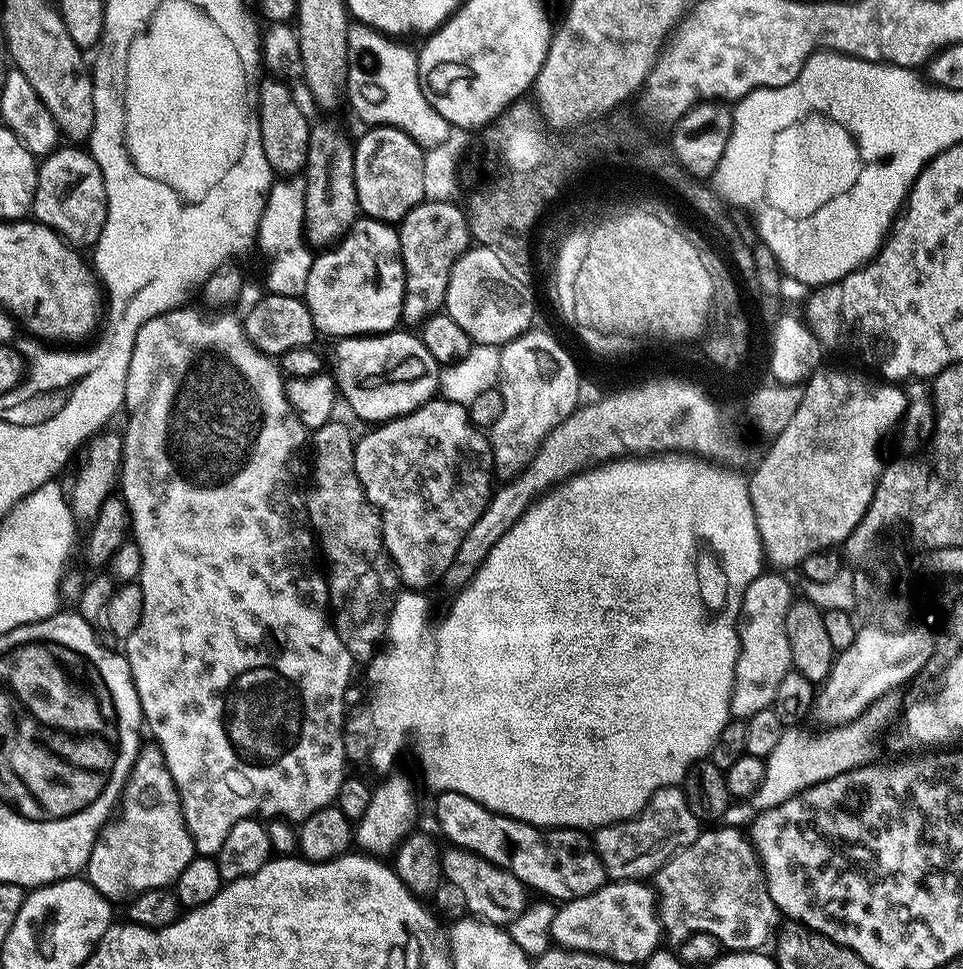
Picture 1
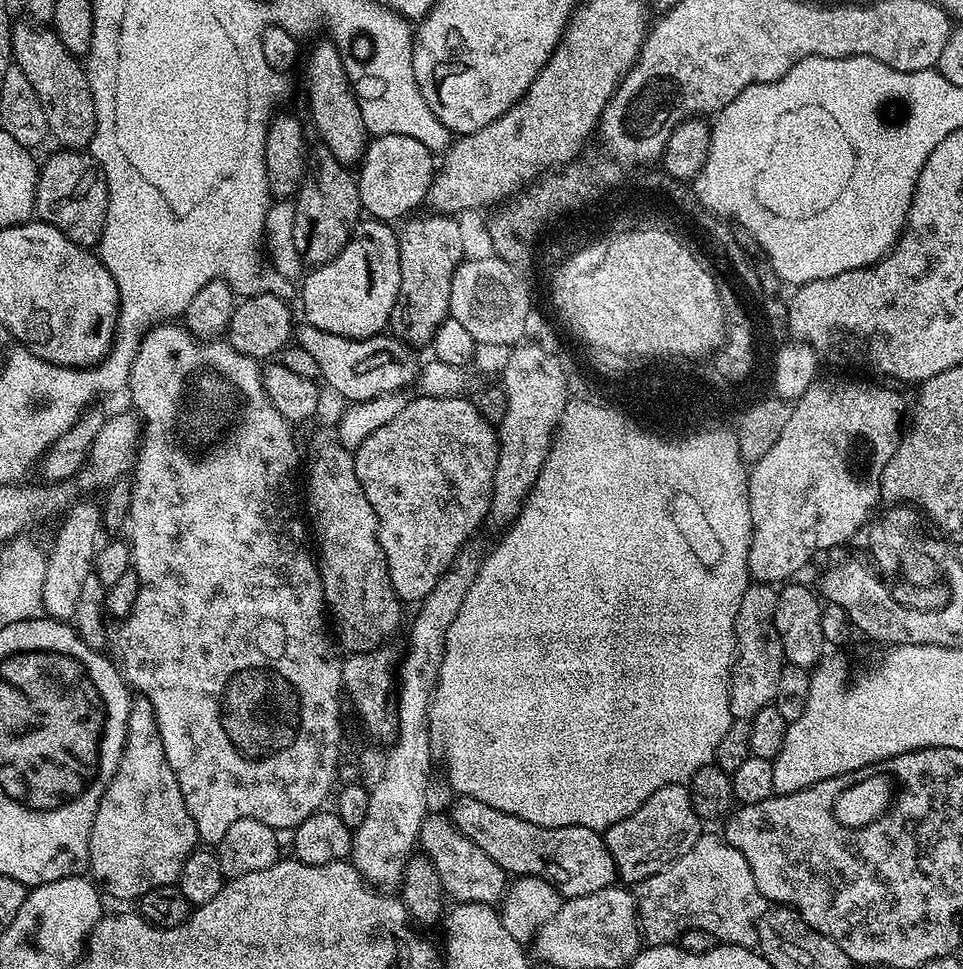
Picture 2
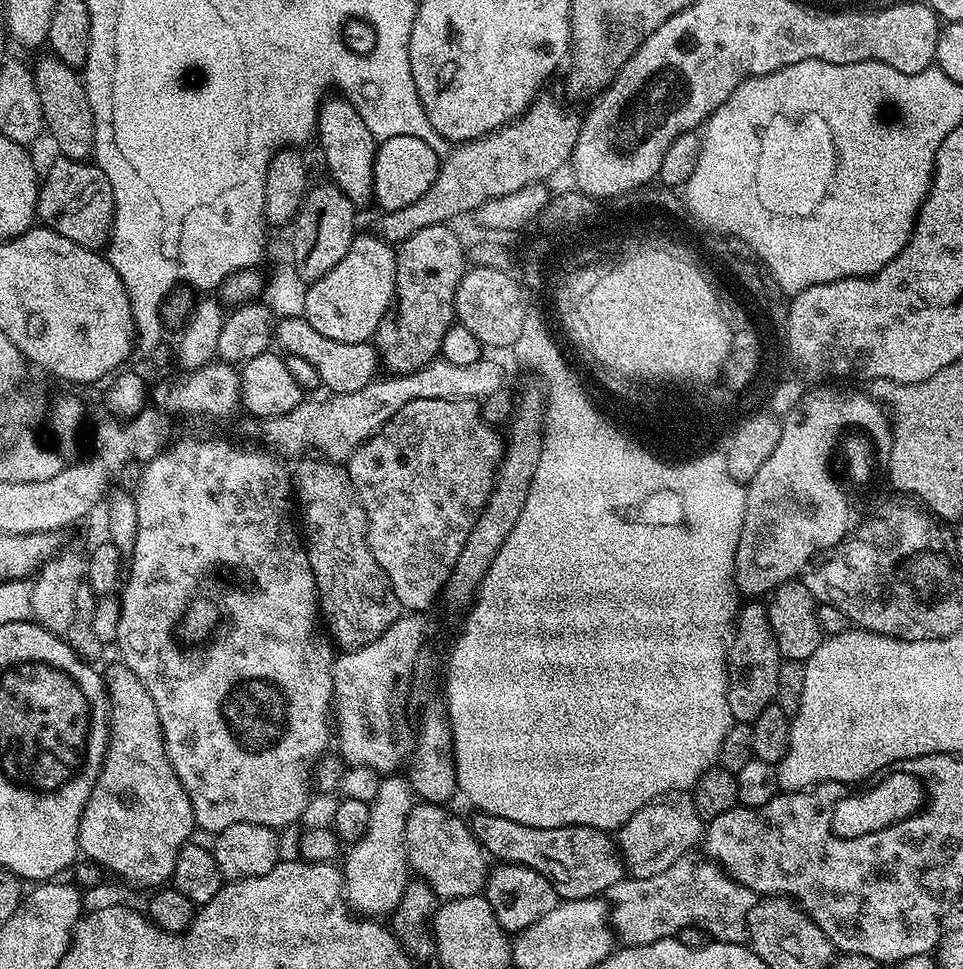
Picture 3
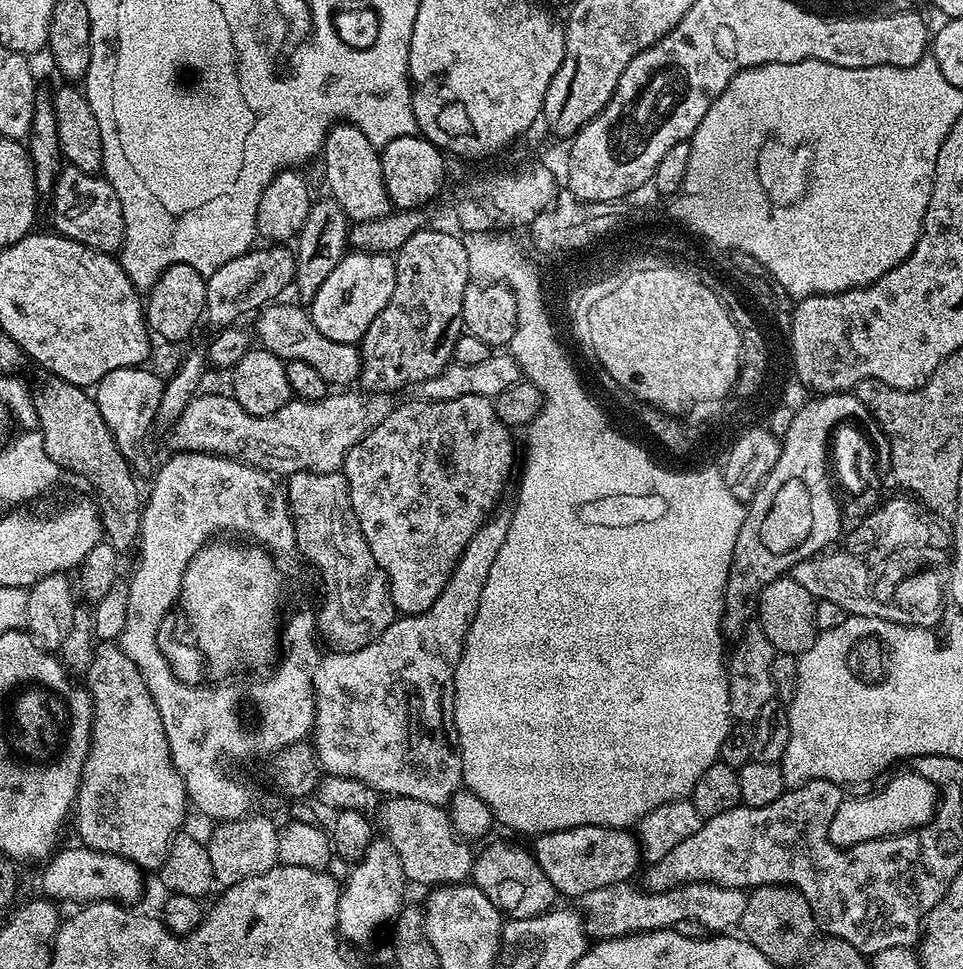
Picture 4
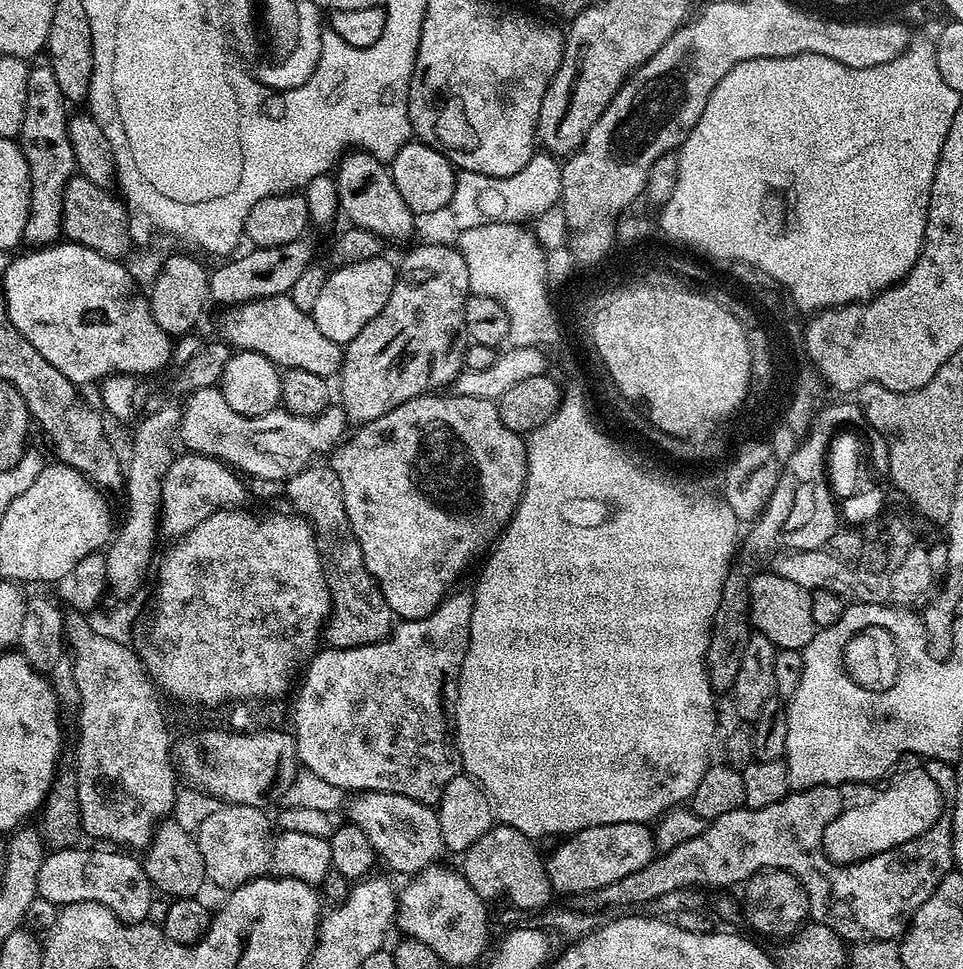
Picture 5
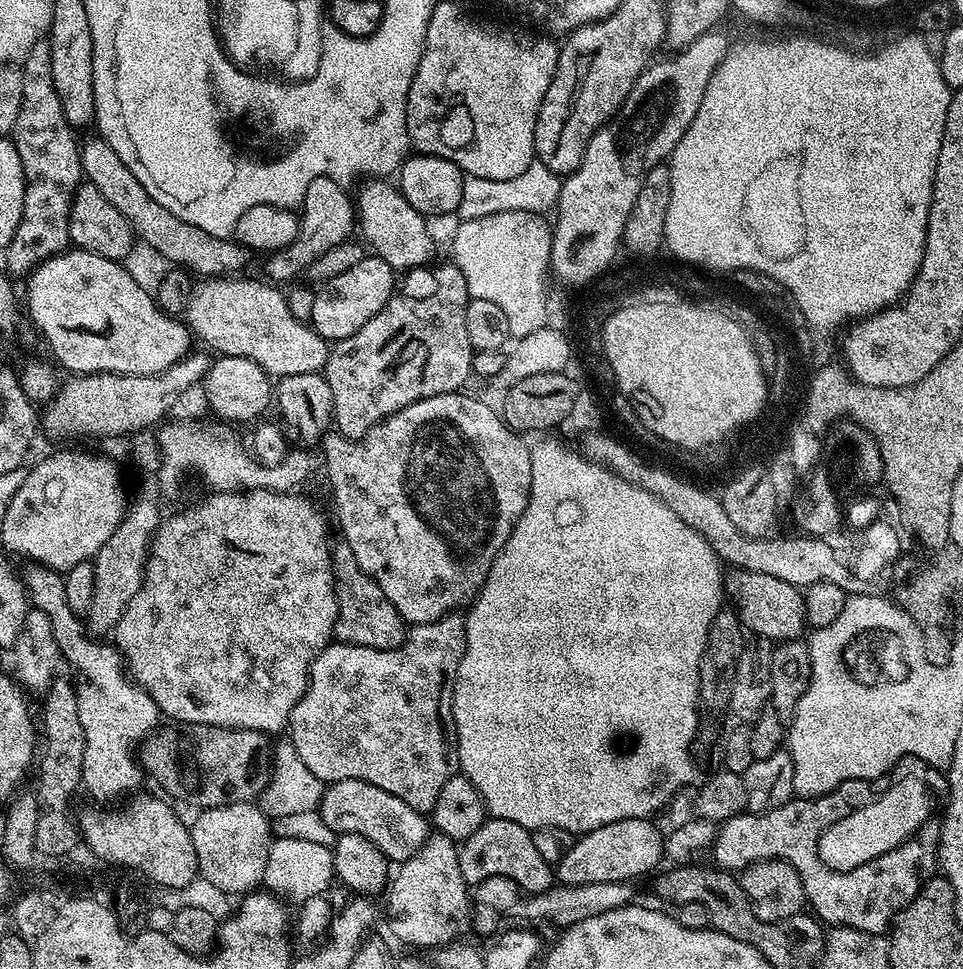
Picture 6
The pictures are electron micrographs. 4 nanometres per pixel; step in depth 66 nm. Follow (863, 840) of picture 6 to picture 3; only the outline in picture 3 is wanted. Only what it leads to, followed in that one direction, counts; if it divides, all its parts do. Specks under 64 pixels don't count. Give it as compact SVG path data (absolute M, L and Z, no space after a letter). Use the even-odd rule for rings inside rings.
M900 770L889 771L880 778L885 780L877 779L868 786L873 788L868 788L865 792L856 792L853 796L841 795L832 807L832 832L844 840L858 838L862 834L874 834L878 830L889 828L891 824L897 824L899 820L921 811L926 804L926 788L921 777L919 780L908 772L896 771Z

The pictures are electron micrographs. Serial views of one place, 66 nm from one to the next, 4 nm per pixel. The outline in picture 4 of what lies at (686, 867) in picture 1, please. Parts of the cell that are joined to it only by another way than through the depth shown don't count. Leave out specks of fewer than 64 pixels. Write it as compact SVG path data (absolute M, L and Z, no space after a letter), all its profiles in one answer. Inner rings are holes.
M622 882L614 886L590 890L578 898L579 911L587 937L608 939L631 935L634 932L652 932L671 928L682 920L692 920L704 925L710 932L720 934L735 929L745 913L747 895L741 889L718 887L712 883L688 883L668 891L649 892Z

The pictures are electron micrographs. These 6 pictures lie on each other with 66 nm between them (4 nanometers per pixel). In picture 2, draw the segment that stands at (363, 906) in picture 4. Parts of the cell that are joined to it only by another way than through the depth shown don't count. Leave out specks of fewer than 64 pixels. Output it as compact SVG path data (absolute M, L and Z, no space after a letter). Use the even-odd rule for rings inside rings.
M469 542L463 544L458 550L458 554L454 558L454 562L446 570L446 574L442 574L442 578L438 578L438 586L434 586L434 590L430 590L430 594L426 594L424 600L419 601L418 607L420 608L416 612L416 617L412 620L412 629L408 632L408 657L403 657L402 663L398 668L398 695L394 700L394 741L396 740L396 745L388 752L388 761L384 764L384 769L381 767L378 772L378 779L375 784L371 785L370 788L370 806L366 810L366 819L362 821L362 826L358 826L352 833L352 851L350 855L350 862L359 872L362 873L364 879L368 881L369 884L375 886L380 890L392 890L399 885L400 881L404 879L404 871L408 865L409 858L414 855L418 848L418 841L420 839L420 827L424 821L424 817L429 815L430 808L428 808L428 775L432 772L432 756L434 760L434 749L432 746L432 735L428 729L428 712L432 708L432 693L436 687L436 679L440 676L440 664L444 660L444 647L446 646L446 638L448 637L448 631L450 626L454 622L454 618L458 618L458 610L462 610L462 602L466 598L466 594L470 590L470 586L474 586L474 578L478 578L480 573L480 566L482 563L482 552L479 552L475 548L475 543Z

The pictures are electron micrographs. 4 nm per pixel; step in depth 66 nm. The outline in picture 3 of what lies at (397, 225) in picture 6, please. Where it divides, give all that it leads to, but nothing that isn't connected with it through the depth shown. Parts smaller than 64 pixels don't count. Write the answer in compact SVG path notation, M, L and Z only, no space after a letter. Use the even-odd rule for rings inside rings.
M333 95L333 100L325 99L316 116L315 139L320 139L320 152L324 155L324 164L328 167L331 183L338 185L342 194L350 198L350 202L363 206L372 200L372 175L374 174L374 158L378 141L370 130L366 130L366 122L354 106L345 100L343 95Z

